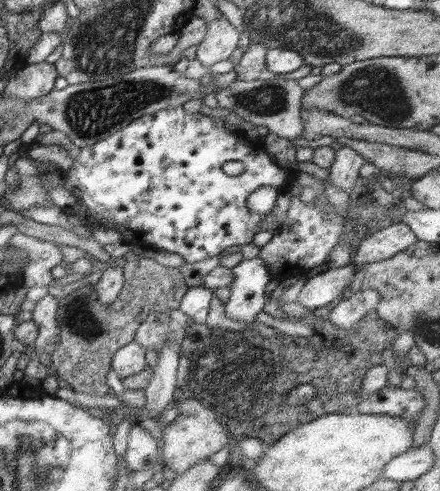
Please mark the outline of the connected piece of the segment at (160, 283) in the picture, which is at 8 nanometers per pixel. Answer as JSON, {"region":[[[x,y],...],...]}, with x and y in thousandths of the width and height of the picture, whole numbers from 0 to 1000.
{"region":[[[302,507],[291,515],[280,560],[282,585],[250,621],[223,613],[214,570],[195,572],[184,587],[132,609],[127,648],[139,682],[127,711],[114,721],[116,758],[145,786],[159,784],[161,792],[207,807],[252,802],[241,764],[257,721],[307,692],[318,660],[345,635],[407,627],[411,605],[427,591],[407,546],[373,542],[348,525],[323,525]]]}

